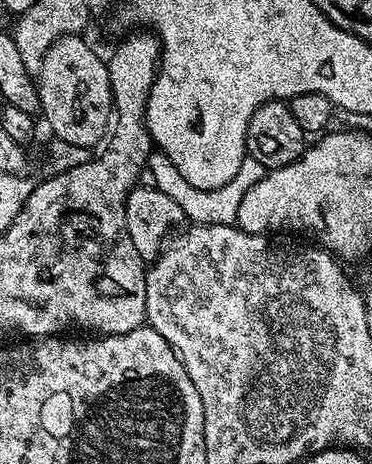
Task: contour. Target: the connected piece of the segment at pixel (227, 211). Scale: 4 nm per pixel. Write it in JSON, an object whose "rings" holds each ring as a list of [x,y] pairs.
{"rings":[[[158,148],[152,149],[146,169],[149,171],[149,178],[151,174],[150,181],[155,189],[165,192],[165,196],[177,200],[177,204],[183,209],[184,219],[201,226],[236,225],[238,209],[241,208],[241,200],[245,200],[245,192],[249,192],[249,188],[253,188],[253,184],[260,182],[265,173],[265,168],[259,161],[248,156],[244,158],[241,168],[237,168],[237,176],[233,176],[233,180],[229,180],[229,184],[221,184],[221,188],[212,190],[193,188],[193,184],[189,184],[189,180],[185,180],[185,176],[181,176],[181,172],[177,172],[177,168],[173,168],[173,160],[169,160],[169,156],[165,156],[163,151]]]}

